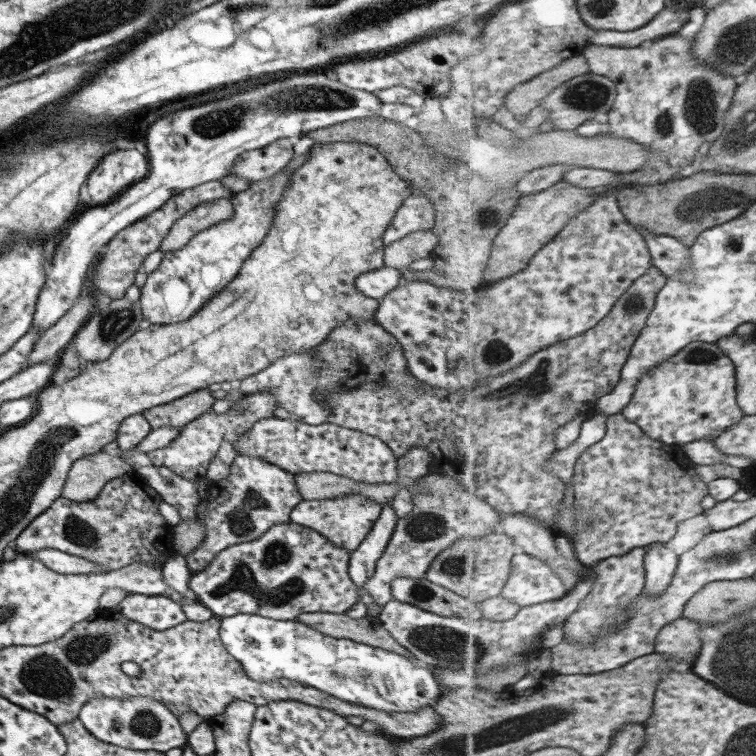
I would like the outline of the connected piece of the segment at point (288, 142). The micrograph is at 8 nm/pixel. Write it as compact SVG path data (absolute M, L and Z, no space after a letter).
M294 138L278 139L264 148L243 152L233 164L230 174L241 176L250 183L268 179L294 157L293 143Z

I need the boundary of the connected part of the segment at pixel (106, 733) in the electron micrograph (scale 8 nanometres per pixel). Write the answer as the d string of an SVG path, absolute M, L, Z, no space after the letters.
M99 697L82 706L78 719L96 739L135 751L165 753L172 748L183 749L187 744L187 735L179 724L179 718L174 716L162 702L150 697L128 699Z

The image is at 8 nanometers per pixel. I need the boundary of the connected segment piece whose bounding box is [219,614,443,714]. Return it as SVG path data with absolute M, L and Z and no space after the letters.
M257 614L224 616L220 617L220 620L219 635L222 644L242 663L246 674L256 682L275 682L280 678L301 682L325 692L334 699L390 714L420 711L433 706L443 696L431 668L424 664L414 664L413 660L404 655L348 639L321 636L315 628L310 628L310 625L302 624L299 620L274 620Z

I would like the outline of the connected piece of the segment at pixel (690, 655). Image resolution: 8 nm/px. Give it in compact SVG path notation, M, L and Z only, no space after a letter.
M685 617L664 627L658 637L657 652L676 656L678 659L693 660L703 650L701 624Z

